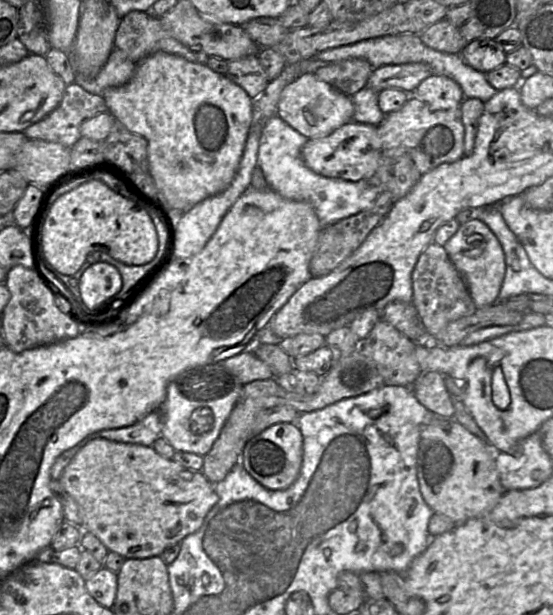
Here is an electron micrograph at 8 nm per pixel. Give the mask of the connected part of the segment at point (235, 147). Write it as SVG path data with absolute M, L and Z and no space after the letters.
M159 51L136 63L133 77L122 86L105 90L102 97L107 112L116 121L146 139L148 172L173 211L188 212L230 185L250 130L253 100L226 75L214 72L206 64L192 63L180 56Z

